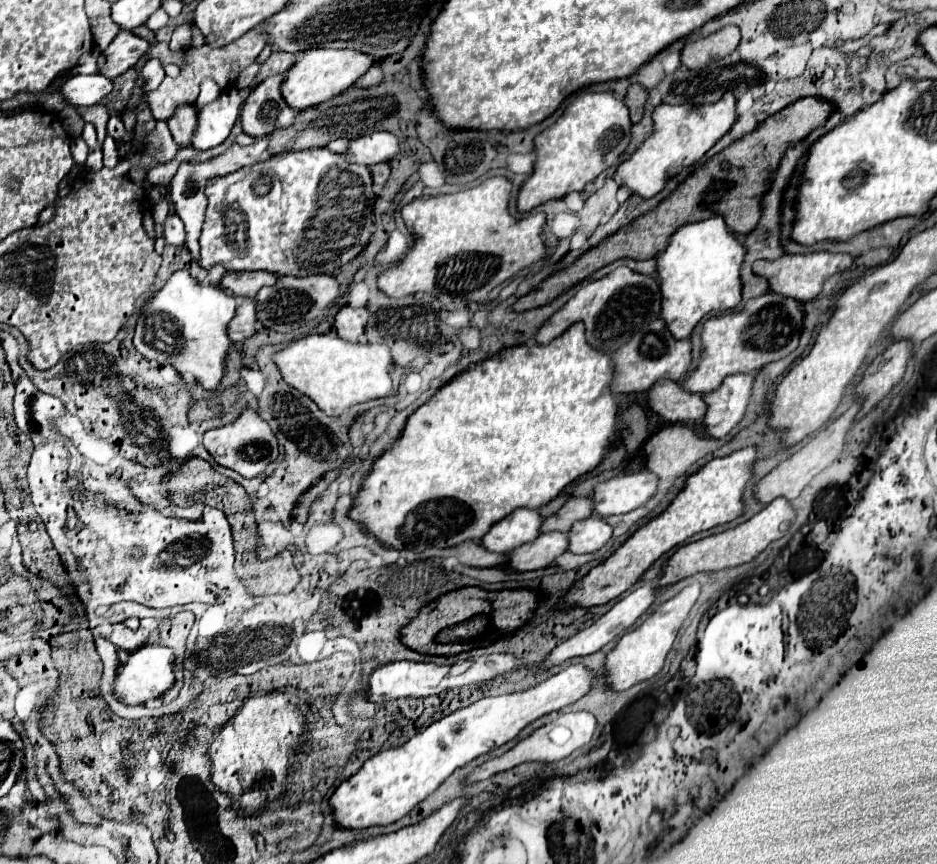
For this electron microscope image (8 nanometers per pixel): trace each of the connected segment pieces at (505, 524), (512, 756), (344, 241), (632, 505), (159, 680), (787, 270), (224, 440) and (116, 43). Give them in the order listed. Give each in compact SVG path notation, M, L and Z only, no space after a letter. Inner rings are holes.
M517 509L509 517L503 517L497 525L491 525L489 533L481 539L485 549L507 555L523 543L533 541L539 535L541 515L533 509Z
M573 711L573 713L563 713L559 715L557 719L553 719L551 723L539 727L537 731L533 731L529 737L521 739L513 749L509 749L507 753L503 753L501 757L493 757L493 759L487 759L483 765L475 767L467 777L465 777L465 785L473 785L473 783L479 783L483 779L489 779L497 773L503 773L503 771L509 771L513 769L515 765L519 763L525 763L525 761L547 761L547 763L553 763L553 761L559 761L559 759L565 759L567 755L571 755L575 749L587 745L595 733L595 727L597 727L597 721L591 713L587 711Z
M325 147L297 151L297 153L291 151L287 155L277 155L277 157L271 157L267 161L263 161L263 163L243 167L231 173L231 175L227 175L227 177L213 179L207 187L207 199L209 199L209 205L207 205L207 213L205 213L201 239L199 239L199 243L201 243L201 267L203 269L211 269L213 265L219 263L227 271L257 271L257 269L261 269L261 271L267 271L267 273L273 273L273 275L315 275L315 273L333 275L341 265L355 259L363 251L363 247L351 247L351 245L355 241L361 241L359 237L369 237L371 229L373 229L375 191L373 191L373 181L371 181L369 169L365 165L351 165L351 163L347 163L347 159L343 155L335 155L335 153L327 151ZM313 169L325 169L327 173L321 173L321 179L313 181Z
M641 471L631 475L615 475L609 481L597 483L593 489L593 513L623 515L641 507L657 489L657 477L653 473Z
M147 643L133 651L129 659L119 665L113 681L113 693L125 705L143 705L149 699L161 697L173 685L173 681L173 651L161 645Z
M821 251L821 253L809 253L809 255L783 255L783 257L773 259L773 261L761 259L761 261L753 263L753 273L759 275L759 277L765 277L771 291L781 293L783 297L793 297L797 301L807 303L807 301L811 301L811 299L815 299L819 295L823 283L833 273L845 271L847 267L851 267L851 263L853 263L851 255Z
M245 407L243 413L227 425L215 427L205 431L203 435L203 447L213 455L215 463L225 469L233 469L241 473L243 477L257 477L263 473L273 461L279 459L279 449L277 449L277 439L269 425L259 417L257 411L251 407Z
M119 31L111 45L99 55L97 73L115 79L129 71L149 47L151 45L145 39L133 35L131 31Z

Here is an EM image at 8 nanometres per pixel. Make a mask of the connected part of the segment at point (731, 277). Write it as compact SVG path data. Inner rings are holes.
M723 217L683 225L673 233L665 251L657 255L657 283L661 285L661 319L677 339L687 339L693 327L709 313L733 309L741 301L739 269L745 257L743 245L729 233Z

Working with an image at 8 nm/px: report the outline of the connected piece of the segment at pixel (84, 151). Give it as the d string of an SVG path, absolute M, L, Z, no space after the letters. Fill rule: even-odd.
M82 137L75 139L70 146L72 157L77 164L84 164L89 154L88 146Z

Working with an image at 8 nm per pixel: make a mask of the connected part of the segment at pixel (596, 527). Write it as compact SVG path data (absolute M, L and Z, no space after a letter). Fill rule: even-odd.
M601 517L575 521L573 529L569 531L569 551L575 555L593 553L611 539L611 533L613 527L609 527Z

